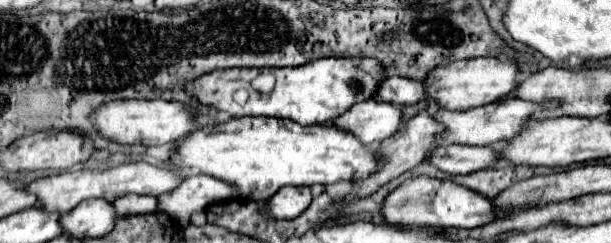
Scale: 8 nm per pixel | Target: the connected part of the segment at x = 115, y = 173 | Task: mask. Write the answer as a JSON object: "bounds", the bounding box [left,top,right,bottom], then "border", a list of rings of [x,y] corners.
{"bounds":[25,162,181,212],"border":[[[137,162],[137,164],[121,164],[121,166],[111,168],[111,170],[77,170],[77,172],[55,174],[55,176],[39,178],[39,180],[27,184],[25,190],[29,194],[37,196],[37,202],[43,210],[47,210],[47,212],[69,212],[79,202],[89,200],[89,198],[105,198],[105,200],[113,202],[125,194],[157,196],[161,192],[173,190],[177,184],[181,184],[181,178],[177,178],[173,170],[151,166],[145,162]]]}

